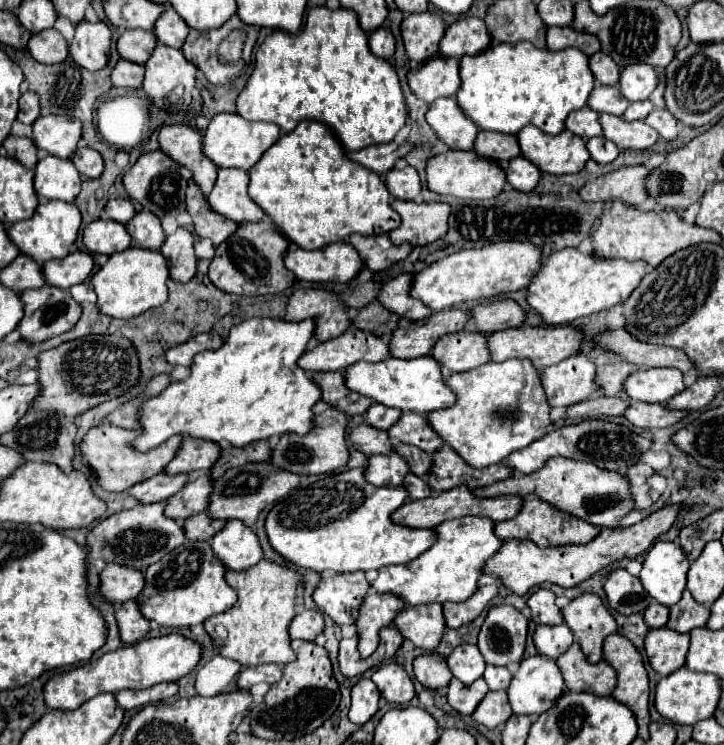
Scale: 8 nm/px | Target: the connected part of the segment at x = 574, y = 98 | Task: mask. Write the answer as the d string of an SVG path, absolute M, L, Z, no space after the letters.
M527 41L517 45L491 45L479 55L461 57L461 87L457 91L457 105L477 125L477 129L519 133L527 125L535 125L549 135L565 129L565 119L571 111L587 103L595 87L589 69L589 57L577 49L547 51L537 49Z

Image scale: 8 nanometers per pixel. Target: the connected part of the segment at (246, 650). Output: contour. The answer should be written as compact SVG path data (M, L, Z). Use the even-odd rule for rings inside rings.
M263 559L259 561L259 565L253 565L243 573L229 569L225 573L225 579L237 591L239 599L229 611L213 615L205 621L205 629L219 647L219 653L223 657L239 661L243 667L261 663L291 663L295 659L295 653L289 645L291 637L287 627L295 617L293 605L297 601L297 589L303 583L303 575L293 567ZM219 625L225 627L225 635L217 635Z

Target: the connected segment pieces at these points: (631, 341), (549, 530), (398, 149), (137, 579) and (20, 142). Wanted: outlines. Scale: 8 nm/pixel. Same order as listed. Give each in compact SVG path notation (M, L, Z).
M613 329L603 333L595 339L595 347L599 349L611 349L629 363L645 365L645 367L675 367L683 371L683 381L689 387L693 381L697 381L697 367L687 357L683 349L667 347L667 345L651 345L643 343L635 337L631 337L625 329Z
M531 493L525 497L525 503L523 503L523 509L517 517L509 519L509 521L499 521L495 523L495 533L503 539L529 539L533 543L537 543L539 547L545 547L545 545L565 545L565 543L589 543L591 539L595 539L599 535L601 527L597 525L591 525L579 517L573 517L565 511L559 511L555 505L539 499L539 495Z
M387 143L387 145L371 145L367 149L361 149L361 151L355 151L355 153L347 153L347 157L367 169L371 169L373 173L377 175L385 175L395 159L407 155L411 151L411 143Z
M107 563L107 567L101 571L101 595L111 603L137 599L137 595L143 591L143 585L143 573L137 569Z
M9 135L5 139L3 147L7 151L7 157L19 161L27 169L35 167L35 163L37 163L37 149L35 149L31 139L27 139L27 137L11 137Z

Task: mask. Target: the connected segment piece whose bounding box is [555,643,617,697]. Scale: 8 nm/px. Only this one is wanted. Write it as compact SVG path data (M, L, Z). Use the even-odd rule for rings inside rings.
M573 643L555 663L561 669L561 675L569 691L587 691L593 695L607 697L617 685L615 671L609 667L609 663L587 663L577 643Z

